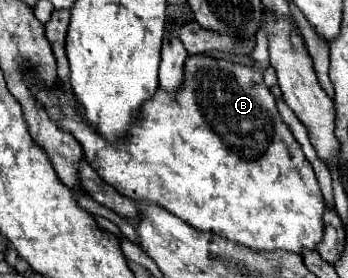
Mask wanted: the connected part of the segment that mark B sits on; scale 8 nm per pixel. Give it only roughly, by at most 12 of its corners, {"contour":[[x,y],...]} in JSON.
{"contour":[[201,54],[107,146],[31,90],[119,194],[255,252],[325,200],[257,68]]}

